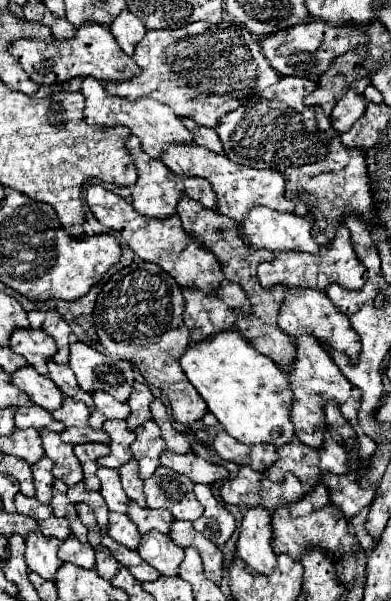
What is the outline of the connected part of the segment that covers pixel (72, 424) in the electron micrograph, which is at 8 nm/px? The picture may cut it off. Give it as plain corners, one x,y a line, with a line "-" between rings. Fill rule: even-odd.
66,396
62,408
58,412
52,412
52,418
66,424
66,430
60,434
64,442
70,442
70,444
84,444
84,442
110,444
110,438
94,438
94,432
90,430
90,424
88,424
90,408
84,402
76,402

